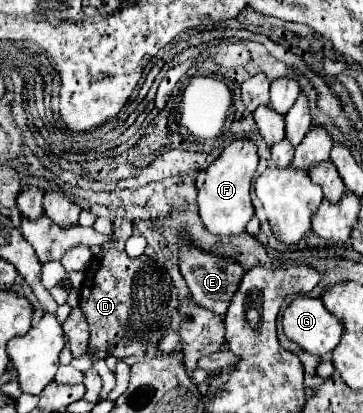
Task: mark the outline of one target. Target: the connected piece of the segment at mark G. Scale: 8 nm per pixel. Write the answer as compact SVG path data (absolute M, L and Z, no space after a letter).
M298 297L290 303L290 307L284 311L282 317L282 329L292 343L296 343L300 349L316 357L330 353L342 337L342 325L326 311L320 299L312 299L312 297Z

